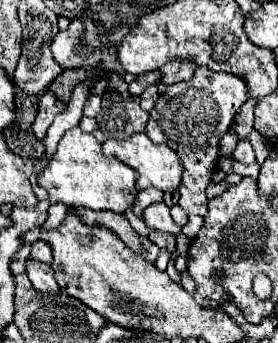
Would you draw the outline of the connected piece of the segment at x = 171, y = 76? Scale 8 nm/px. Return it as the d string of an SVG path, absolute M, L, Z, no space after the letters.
M170 61L166 65L162 65L160 73L162 73L162 81L166 85L174 85L178 81L188 81L198 65L194 65L194 61Z

